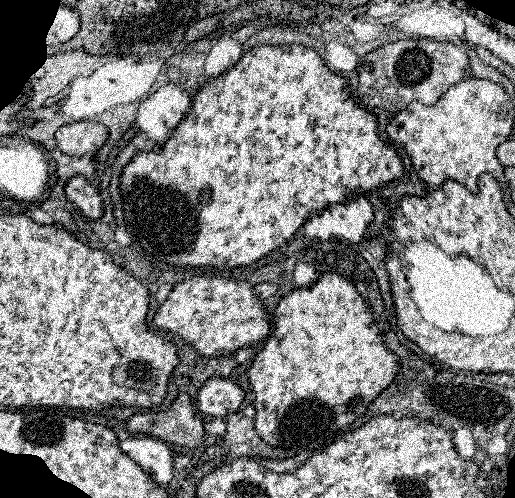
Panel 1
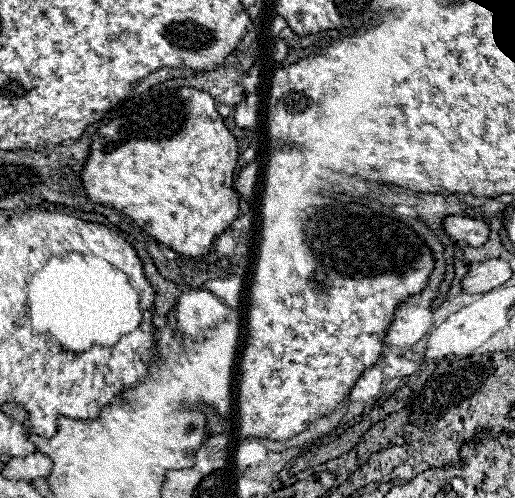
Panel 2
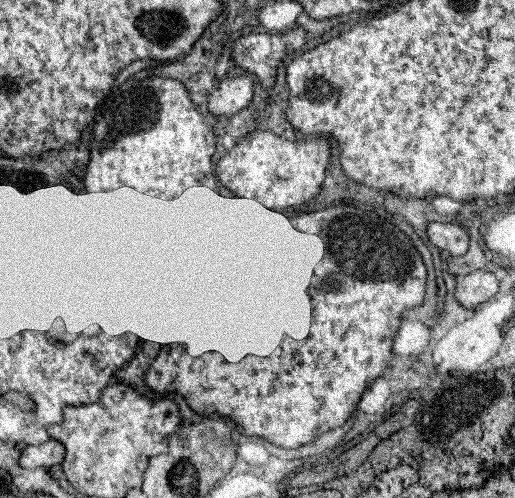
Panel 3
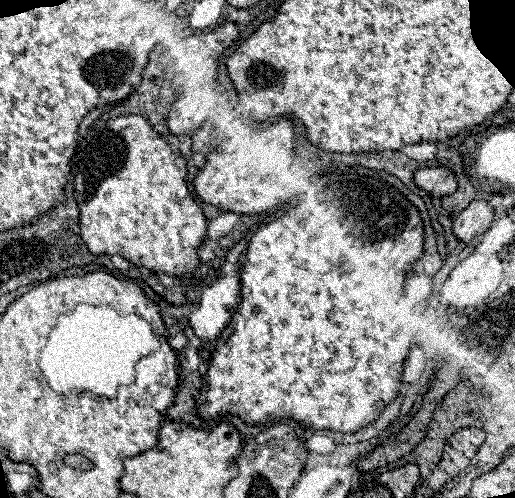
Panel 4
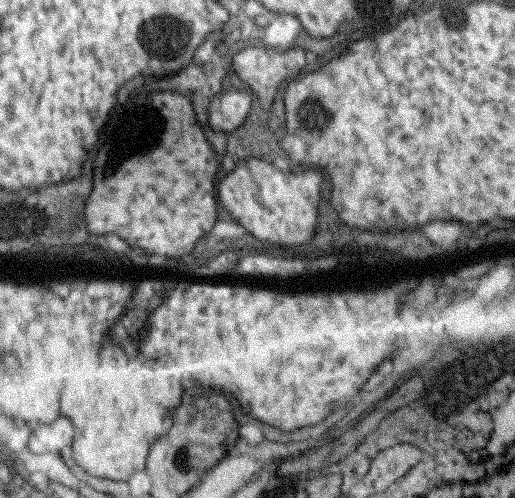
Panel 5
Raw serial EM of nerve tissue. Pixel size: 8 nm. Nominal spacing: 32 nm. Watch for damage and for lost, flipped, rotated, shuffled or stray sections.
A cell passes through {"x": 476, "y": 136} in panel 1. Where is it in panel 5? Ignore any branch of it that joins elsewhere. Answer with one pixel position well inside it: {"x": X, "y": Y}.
{"x": 115, "y": 421}

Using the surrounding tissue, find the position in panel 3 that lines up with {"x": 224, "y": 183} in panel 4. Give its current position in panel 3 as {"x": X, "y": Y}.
{"x": 247, "y": 171}

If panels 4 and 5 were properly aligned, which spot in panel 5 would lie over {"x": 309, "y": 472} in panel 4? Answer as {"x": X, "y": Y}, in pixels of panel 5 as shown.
{"x": 231, "y": 459}

